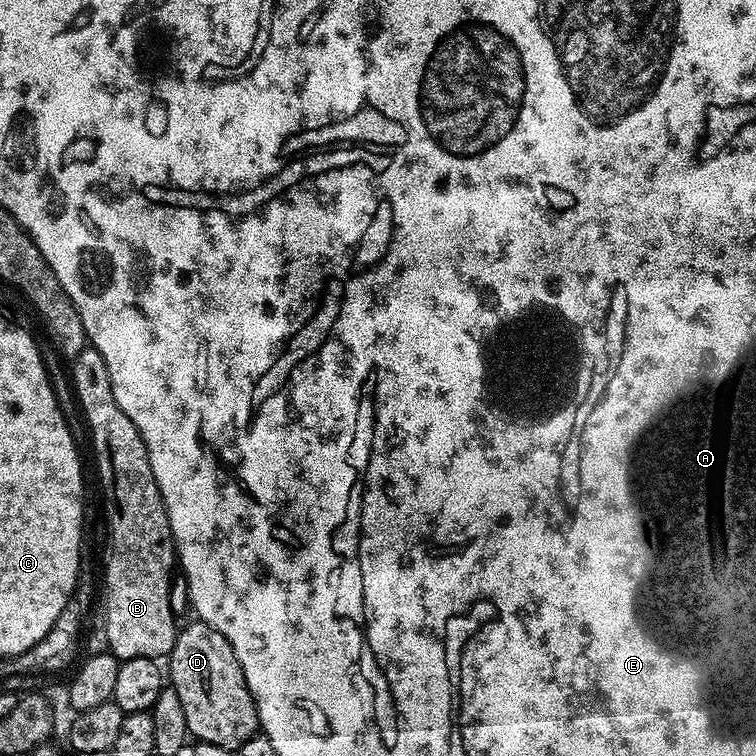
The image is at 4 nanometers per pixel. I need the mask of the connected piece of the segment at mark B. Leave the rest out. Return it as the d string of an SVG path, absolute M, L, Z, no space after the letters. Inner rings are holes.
M85 346L71 364L71 389L87 425L90 449L96 455L96 468L100 471L100 484L104 487L104 496L112 511L108 516L108 532L112 535L112 541L108 544L108 565L104 568L104 636L108 639L106 648L119 661L130 658L164 658L171 653L178 631L178 621L170 610L170 590L174 579L172 568L174 572L178 557L172 542L172 527L164 499L158 490L142 434L138 434L134 422L130 422L126 414L122 414L122 406L118 406L114 398L114 390L110 386L110 370L106 370L102 354L98 354L96 348Z

